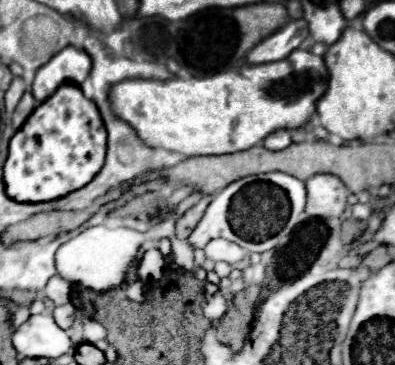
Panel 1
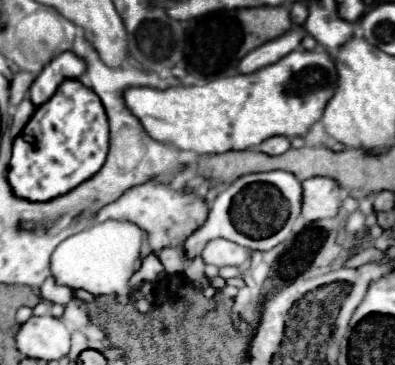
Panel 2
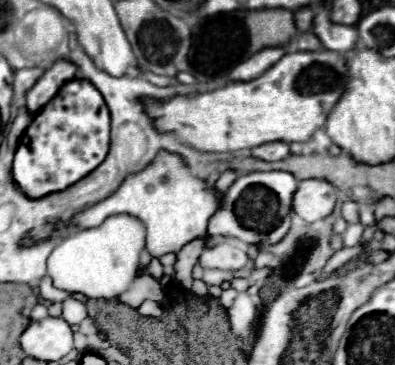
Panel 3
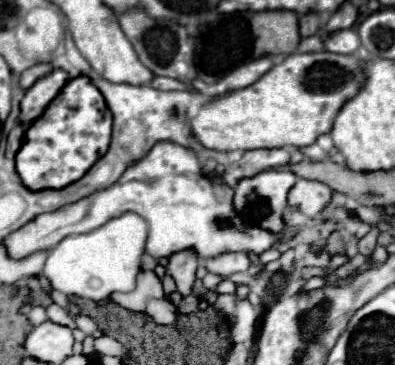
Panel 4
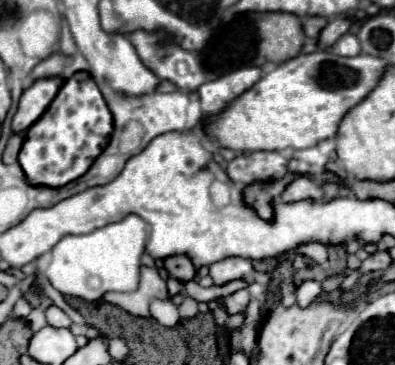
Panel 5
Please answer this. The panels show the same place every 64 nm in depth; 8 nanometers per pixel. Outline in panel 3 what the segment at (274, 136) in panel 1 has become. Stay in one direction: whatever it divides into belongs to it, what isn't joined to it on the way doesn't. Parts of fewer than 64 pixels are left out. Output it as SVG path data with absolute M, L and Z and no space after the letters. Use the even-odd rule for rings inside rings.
M272 142L272 144L262 144L258 148L252 148L252 156L256 160L276 162L276 160L284 160L286 156L290 156L290 150L288 150L288 144L284 142Z

